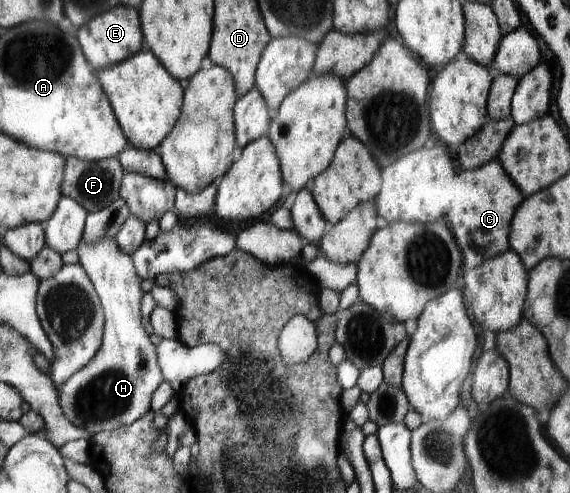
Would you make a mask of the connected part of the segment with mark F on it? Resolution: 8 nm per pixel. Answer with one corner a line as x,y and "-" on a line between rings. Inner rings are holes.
67,157
61,194
81,203
88,213
100,211
120,198
123,171
116,157
101,161

